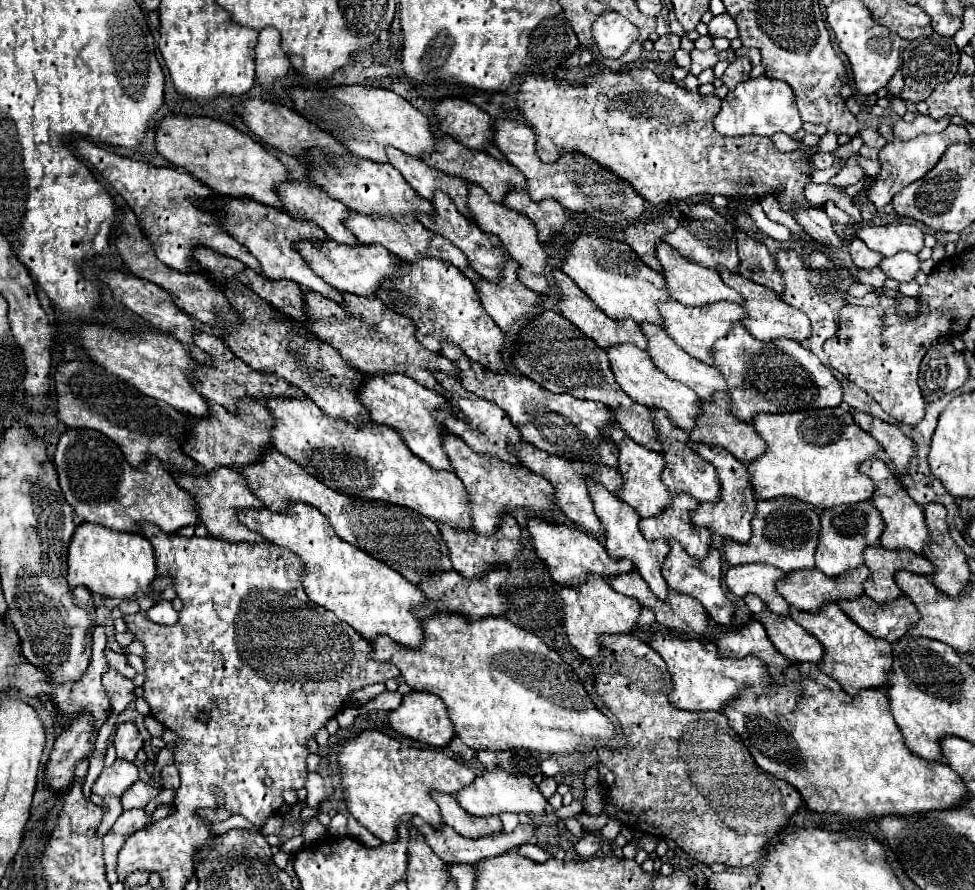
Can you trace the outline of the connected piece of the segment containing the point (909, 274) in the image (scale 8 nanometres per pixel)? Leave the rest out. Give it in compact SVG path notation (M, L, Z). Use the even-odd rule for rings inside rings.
M899 252L891 258L883 258L883 262L879 264L879 268L893 280L897 282L911 282L915 280L915 276L919 274L919 258L915 254L907 254L907 252Z

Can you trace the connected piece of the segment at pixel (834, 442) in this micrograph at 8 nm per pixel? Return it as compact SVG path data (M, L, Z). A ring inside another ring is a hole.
M823 408L793 414L759 414L753 420L755 430L767 442L767 450L757 462L747 466L755 492L765 498L793 496L819 510L867 502L873 494L873 482L859 474L859 464L881 456L883 446L853 422L849 408Z

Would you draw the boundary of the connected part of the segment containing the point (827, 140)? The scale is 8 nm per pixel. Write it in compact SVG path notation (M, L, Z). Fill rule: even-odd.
M827 132L827 134L821 138L817 150L819 150L819 152L833 152L837 146L839 146L839 144L837 144L837 134Z

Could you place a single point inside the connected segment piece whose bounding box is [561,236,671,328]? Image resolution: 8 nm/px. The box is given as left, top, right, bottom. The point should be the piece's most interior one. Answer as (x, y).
(610, 273)

